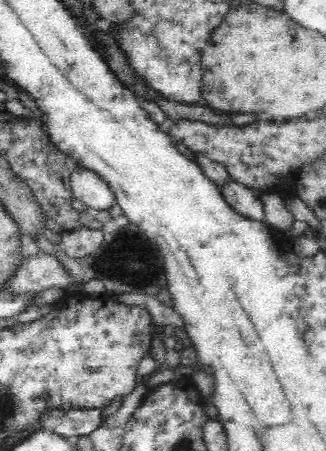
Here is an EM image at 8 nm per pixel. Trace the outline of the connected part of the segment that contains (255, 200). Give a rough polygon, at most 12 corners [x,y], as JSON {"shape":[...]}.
{"shape":[[231,182],[223,197],[239,214],[265,221],[258,192]]}

